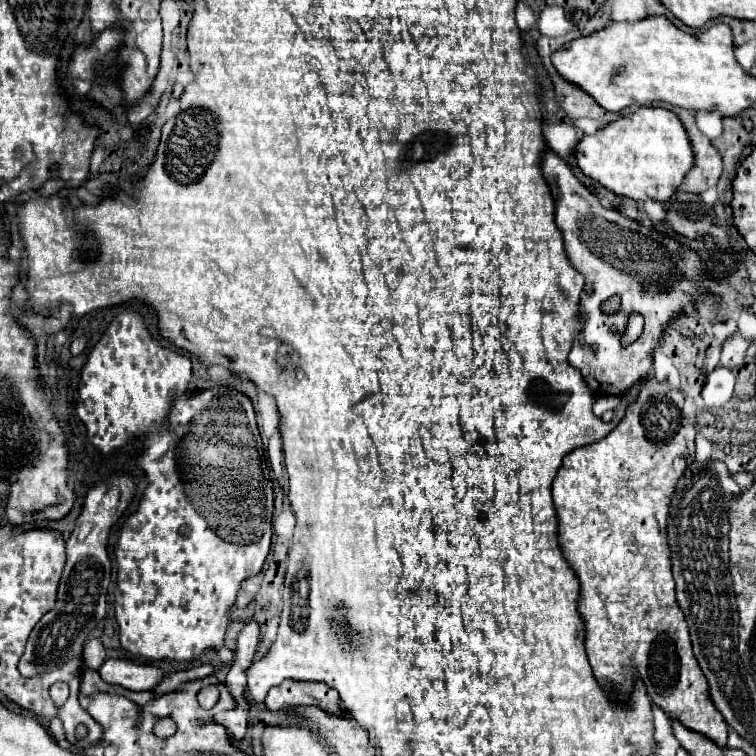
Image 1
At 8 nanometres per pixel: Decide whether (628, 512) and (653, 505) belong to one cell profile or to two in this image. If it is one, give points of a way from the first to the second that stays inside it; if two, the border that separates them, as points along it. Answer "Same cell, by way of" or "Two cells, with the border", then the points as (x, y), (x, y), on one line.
Same cell, by way of (641, 510)

